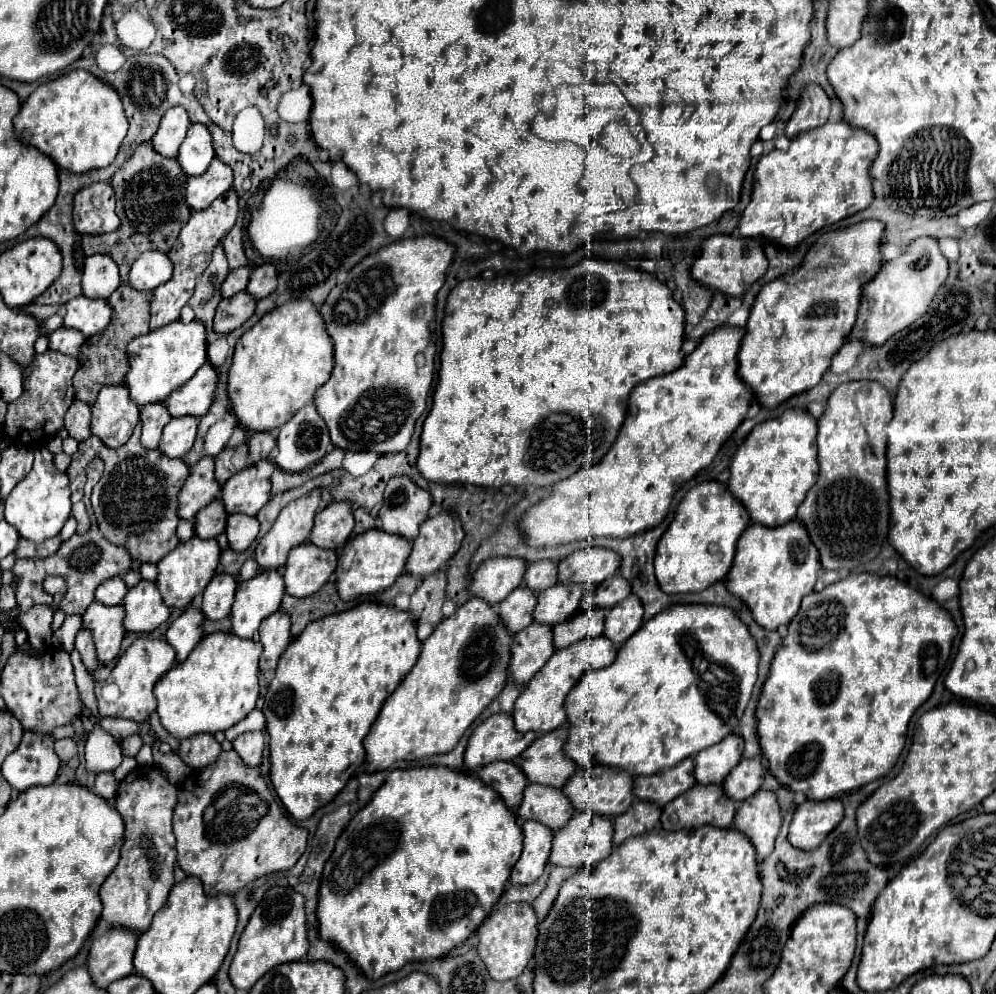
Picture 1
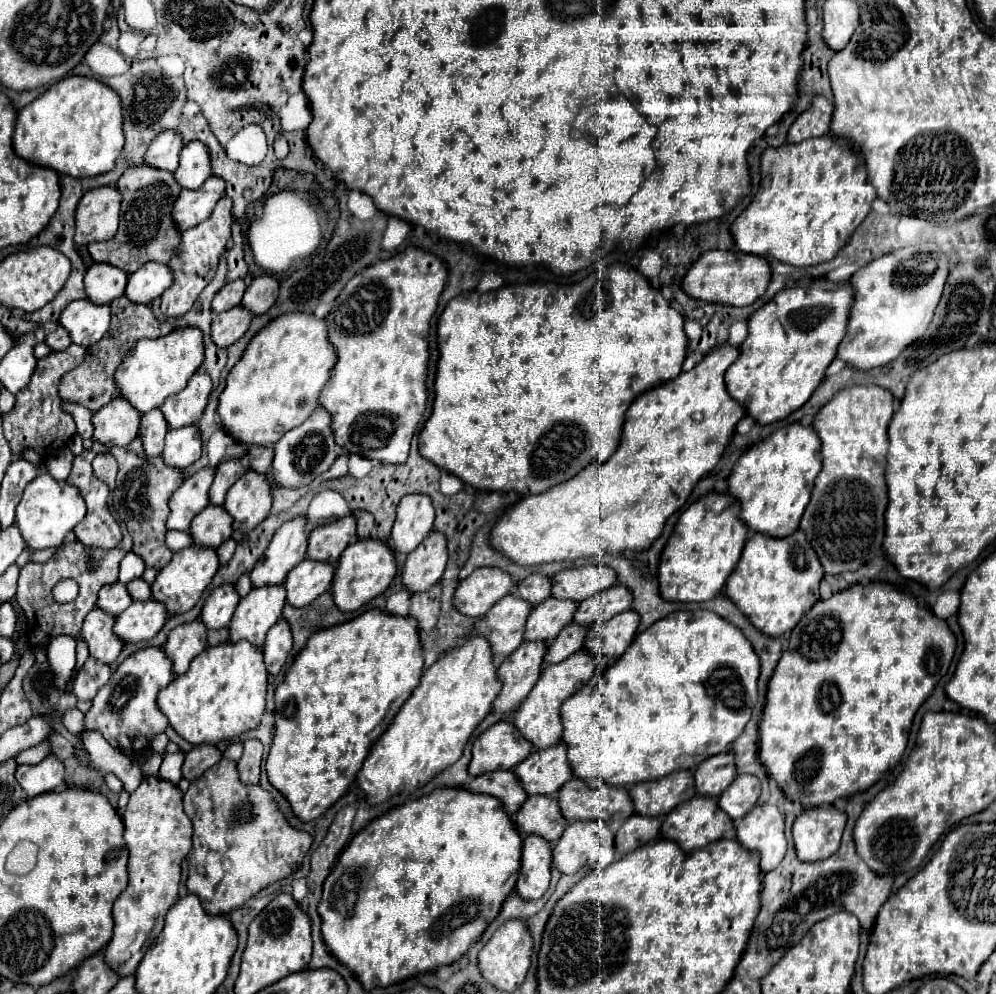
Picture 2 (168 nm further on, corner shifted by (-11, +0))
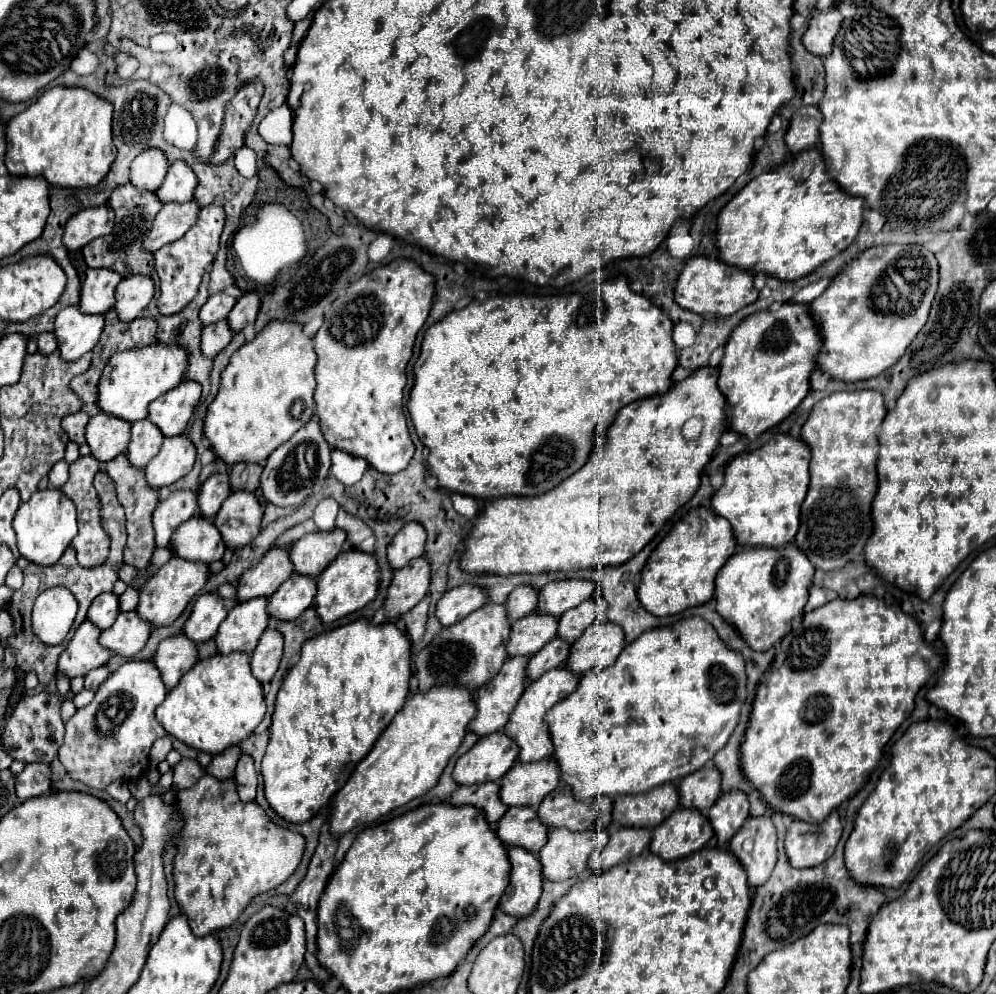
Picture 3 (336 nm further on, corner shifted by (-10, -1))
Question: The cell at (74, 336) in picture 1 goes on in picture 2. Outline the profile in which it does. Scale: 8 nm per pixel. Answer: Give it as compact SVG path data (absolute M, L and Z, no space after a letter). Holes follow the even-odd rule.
M56 327L52 333L46 335L46 341L44 341L52 351L58 351L58 349L68 349L70 347L70 337L66 333L64 327Z

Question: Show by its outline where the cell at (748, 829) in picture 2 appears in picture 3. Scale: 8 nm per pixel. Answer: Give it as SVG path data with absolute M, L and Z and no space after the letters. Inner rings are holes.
M751 816L729 842L743 864L749 886L763 886L777 862L777 830L771 816Z

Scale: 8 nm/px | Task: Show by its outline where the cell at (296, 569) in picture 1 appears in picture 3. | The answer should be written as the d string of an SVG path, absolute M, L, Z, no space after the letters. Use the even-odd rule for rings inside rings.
M291 574L277 592L269 598L269 614L277 620L295 620L305 608L309 608L317 594L317 580L303 578L303 574Z

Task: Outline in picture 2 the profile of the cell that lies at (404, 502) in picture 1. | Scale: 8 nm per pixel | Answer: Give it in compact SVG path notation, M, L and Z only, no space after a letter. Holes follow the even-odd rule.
M412 493L398 505L398 517L392 529L390 545L396 553L414 551L432 531L434 507L426 495Z

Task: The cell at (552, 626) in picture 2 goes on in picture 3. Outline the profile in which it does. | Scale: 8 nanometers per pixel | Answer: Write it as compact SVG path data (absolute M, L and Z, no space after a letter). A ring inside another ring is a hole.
M535 612L515 620L507 644L509 656L533 656L539 648L543 648L543 644L557 636L557 622L559 620L551 614L545 616Z

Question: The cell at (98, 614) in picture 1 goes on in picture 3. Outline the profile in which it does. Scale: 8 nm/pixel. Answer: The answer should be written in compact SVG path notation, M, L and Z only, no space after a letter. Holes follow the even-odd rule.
M85 620L77 630L75 636L71 638L67 650L59 658L59 672L67 674L69 678L75 676L85 676L89 670L99 668L107 664L111 658L111 652L99 644L99 634L101 630Z

